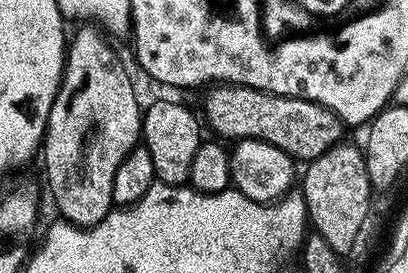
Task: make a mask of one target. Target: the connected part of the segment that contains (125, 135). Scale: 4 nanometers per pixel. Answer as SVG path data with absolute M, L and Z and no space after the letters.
M80 25L76 36L71 36L66 47L64 71L60 75L60 90L57 91L48 114L48 125L42 140L44 175L48 178L48 191L56 202L65 220L77 225L99 221L113 210L112 176L122 159L137 146L142 135L142 103L136 96L136 87L128 76L122 60L111 47L109 36L99 26Z

